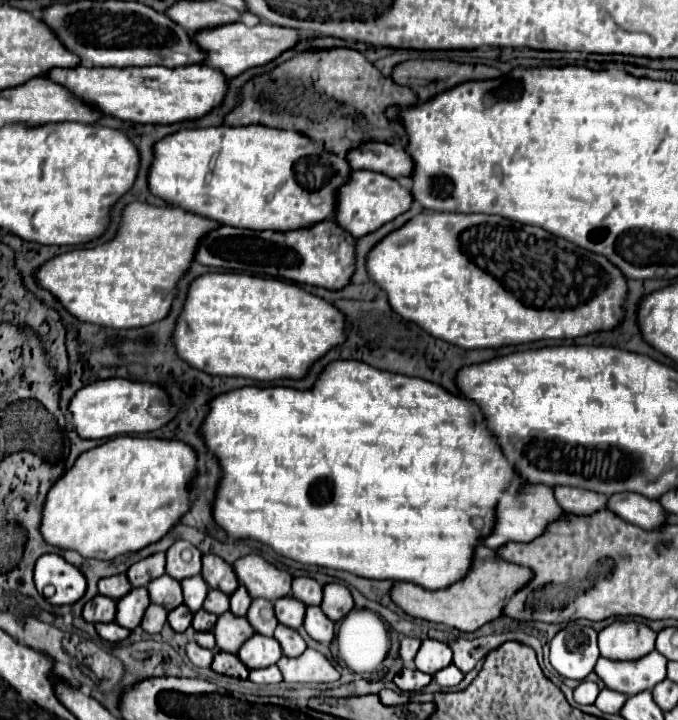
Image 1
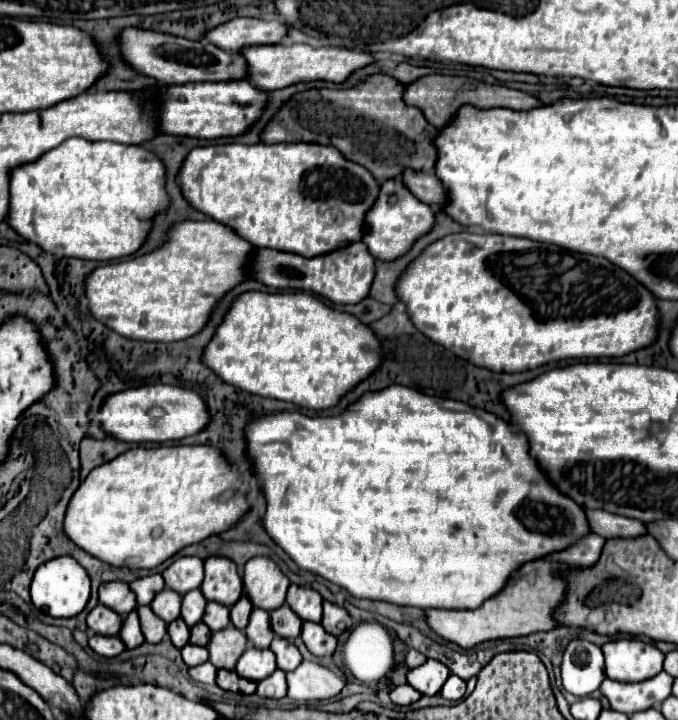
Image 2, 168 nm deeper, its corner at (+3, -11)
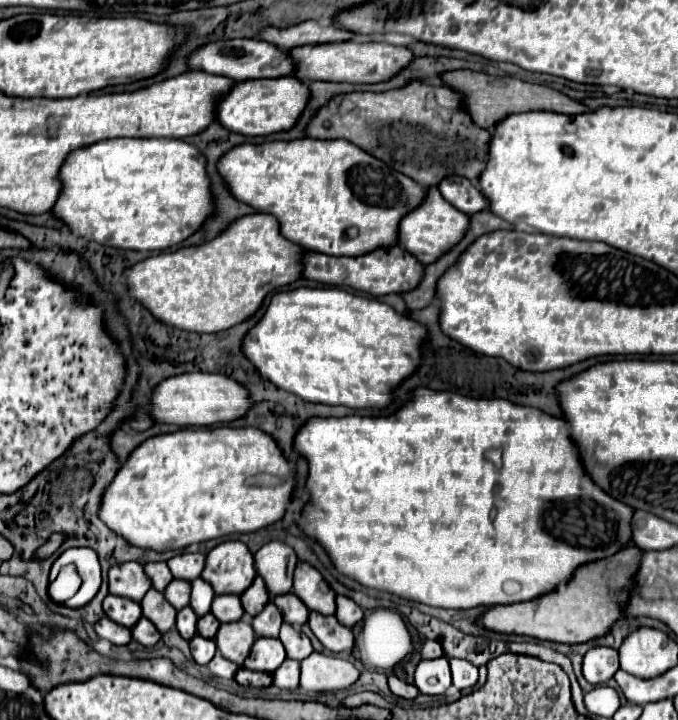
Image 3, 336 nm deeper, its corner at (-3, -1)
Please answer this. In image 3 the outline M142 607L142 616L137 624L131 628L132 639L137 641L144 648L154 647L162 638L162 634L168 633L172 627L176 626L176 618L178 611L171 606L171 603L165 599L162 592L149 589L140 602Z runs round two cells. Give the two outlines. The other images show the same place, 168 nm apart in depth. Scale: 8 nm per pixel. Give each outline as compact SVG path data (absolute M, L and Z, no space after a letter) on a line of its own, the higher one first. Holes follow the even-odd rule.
M154 588L149 589L140 605L142 607L142 617L151 621L162 634L168 633L172 627L176 626L178 611L165 599L162 592Z
M142 617L133 628L130 629L132 639L137 641L144 648L154 647L162 638L162 633L157 630L157 627L148 621L147 618Z

